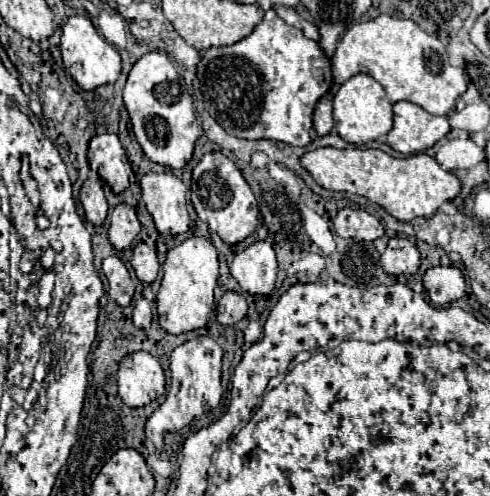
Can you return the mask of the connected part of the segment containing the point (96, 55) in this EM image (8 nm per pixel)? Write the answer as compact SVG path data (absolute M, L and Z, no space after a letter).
M70 16L68 22L62 26L62 40L60 40L62 60L66 72L76 80L82 90L94 90L102 84L116 82L120 76L120 54L118 50L98 34L96 26L88 16Z

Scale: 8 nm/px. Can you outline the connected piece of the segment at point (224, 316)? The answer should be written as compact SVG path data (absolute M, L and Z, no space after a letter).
M224 292L224 296L218 302L216 316L218 316L220 324L232 326L232 324L238 324L246 316L246 310L248 310L248 306L246 306L246 300L242 294Z

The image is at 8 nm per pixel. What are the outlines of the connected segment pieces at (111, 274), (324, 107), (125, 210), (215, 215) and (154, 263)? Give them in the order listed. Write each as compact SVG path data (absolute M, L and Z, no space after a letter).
M108 256L102 262L102 272L108 280L108 296L118 306L128 306L134 296L134 282L118 256Z
M332 94L322 96L314 110L314 130L318 136L326 136L334 128L332 120Z
M118 204L110 216L108 236L116 250L126 250L132 246L132 240L140 234L140 222L136 218L136 210L128 204Z
M208 152L192 170L192 206L196 214L226 242L238 244L258 226L258 202L238 166L224 156Z
M144 242L134 246L134 256L132 256L130 264L132 264L134 272L136 272L136 278L142 284L152 284L156 280L156 276L158 276L158 270L160 270L158 258L156 258L156 248L146 246Z

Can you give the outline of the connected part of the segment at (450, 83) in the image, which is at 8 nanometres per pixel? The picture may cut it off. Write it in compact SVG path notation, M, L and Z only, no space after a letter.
M388 14L354 24L342 36L332 58L332 74L336 84L344 84L356 74L368 74L384 86L392 104L406 100L434 116L448 116L456 108L456 100L468 88L466 72L450 64L446 48L438 36L426 34L412 20Z

